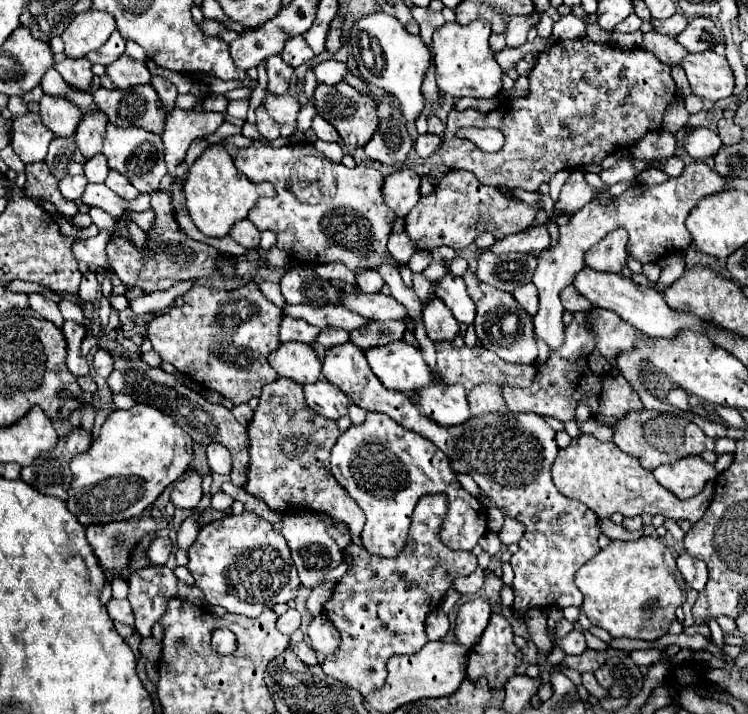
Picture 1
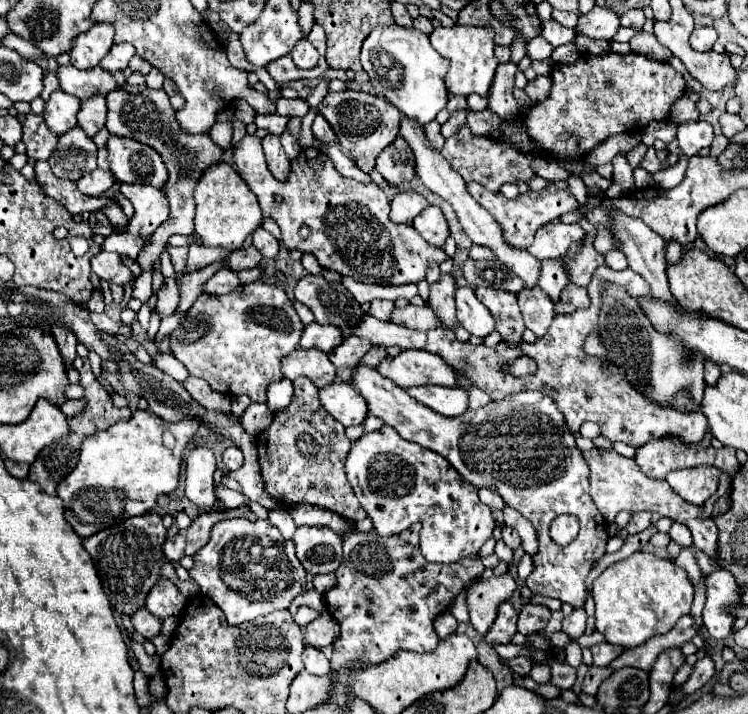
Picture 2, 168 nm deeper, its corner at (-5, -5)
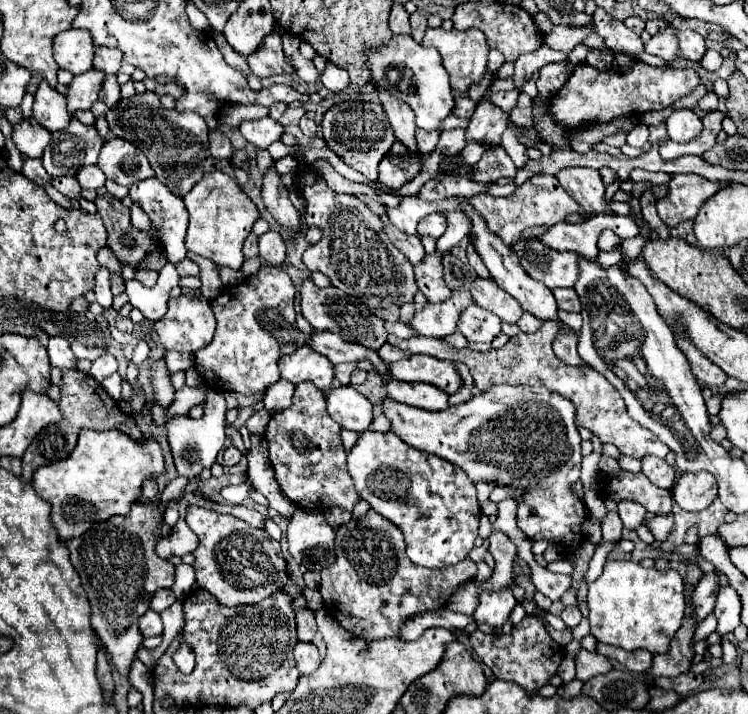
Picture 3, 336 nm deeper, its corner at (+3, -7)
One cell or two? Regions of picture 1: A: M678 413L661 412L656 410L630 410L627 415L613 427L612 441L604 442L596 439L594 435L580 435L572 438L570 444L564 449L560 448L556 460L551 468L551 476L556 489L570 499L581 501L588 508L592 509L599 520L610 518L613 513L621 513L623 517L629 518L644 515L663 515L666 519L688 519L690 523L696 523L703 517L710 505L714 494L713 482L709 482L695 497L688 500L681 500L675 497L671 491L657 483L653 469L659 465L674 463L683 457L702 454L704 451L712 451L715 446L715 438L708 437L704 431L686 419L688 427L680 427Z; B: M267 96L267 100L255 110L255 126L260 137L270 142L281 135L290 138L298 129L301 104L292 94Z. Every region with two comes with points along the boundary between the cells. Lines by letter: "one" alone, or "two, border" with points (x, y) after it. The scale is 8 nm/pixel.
A: two, border (613, 440), (621, 450), (635, 457), (645, 469), (651, 470)
B: two, border (263, 104), (264, 108), (279, 126), (281, 134)

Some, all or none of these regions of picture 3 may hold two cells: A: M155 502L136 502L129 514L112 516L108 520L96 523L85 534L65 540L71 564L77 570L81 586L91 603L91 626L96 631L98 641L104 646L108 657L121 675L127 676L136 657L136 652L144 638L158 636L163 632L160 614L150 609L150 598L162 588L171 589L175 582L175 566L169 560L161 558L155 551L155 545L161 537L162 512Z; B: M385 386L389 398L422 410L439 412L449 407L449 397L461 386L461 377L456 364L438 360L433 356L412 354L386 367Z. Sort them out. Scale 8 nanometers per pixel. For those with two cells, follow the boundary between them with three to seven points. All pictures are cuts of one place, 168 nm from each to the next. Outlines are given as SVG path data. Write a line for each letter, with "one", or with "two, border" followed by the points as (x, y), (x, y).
A: two, border (150, 609), (147, 609), (137, 619), (137, 628), (143, 638)
B: two, border (387, 380), (423, 381), (435, 385), (449, 395)

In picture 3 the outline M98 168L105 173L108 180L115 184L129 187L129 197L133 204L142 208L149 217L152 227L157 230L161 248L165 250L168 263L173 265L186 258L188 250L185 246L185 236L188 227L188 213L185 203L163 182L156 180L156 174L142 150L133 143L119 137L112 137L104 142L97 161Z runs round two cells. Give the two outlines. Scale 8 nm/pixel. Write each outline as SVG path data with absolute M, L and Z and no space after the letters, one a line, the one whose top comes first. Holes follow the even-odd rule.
M110 136L104 142L97 165L105 173L106 179L121 186L130 187L134 182L156 177L142 150L119 137Z
M156 177L148 178L147 180L140 180L134 182L129 187L129 197L133 200L133 204L137 204L142 208L149 217L152 227L157 230L157 235L160 239L161 248L165 250L168 263L173 265L176 262L181 262L186 258L188 250L185 246L185 236L188 227L188 213L185 203L169 188L165 187L163 182L157 181Z

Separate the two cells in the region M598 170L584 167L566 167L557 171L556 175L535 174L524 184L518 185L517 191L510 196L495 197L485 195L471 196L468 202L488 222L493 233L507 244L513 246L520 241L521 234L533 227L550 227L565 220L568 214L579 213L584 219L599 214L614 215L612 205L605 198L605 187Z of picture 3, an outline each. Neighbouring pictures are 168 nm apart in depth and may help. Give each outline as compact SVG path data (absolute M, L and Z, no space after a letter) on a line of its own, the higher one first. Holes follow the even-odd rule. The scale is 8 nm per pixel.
M566 167L556 174L557 181L589 217L614 215L599 174L598 170L584 167Z
M542 173L535 174L524 184L518 185L517 191L510 196L495 197L486 193L471 196L468 202L478 210L478 213L481 213L481 216L488 222L489 228L493 233L498 234L507 246L517 244L525 230L536 226L553 226L565 220L568 214L579 213L584 219L590 218L589 214L586 214L581 206L578 206L577 202L567 194L557 181L556 175Z

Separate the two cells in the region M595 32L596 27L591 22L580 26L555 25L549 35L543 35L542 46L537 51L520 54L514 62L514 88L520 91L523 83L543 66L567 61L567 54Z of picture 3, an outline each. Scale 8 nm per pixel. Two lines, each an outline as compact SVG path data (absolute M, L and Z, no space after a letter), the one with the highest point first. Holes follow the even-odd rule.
M591 22L580 26L555 25L549 35L543 35L542 44L562 53L570 53L578 44L582 44L587 36L595 32L596 27Z
M542 44L537 51L520 54L520 57L514 62L514 76L512 76L515 83L514 88L520 91L523 83L531 79L532 75L538 73L543 66L567 61L567 54L553 50L546 44Z

